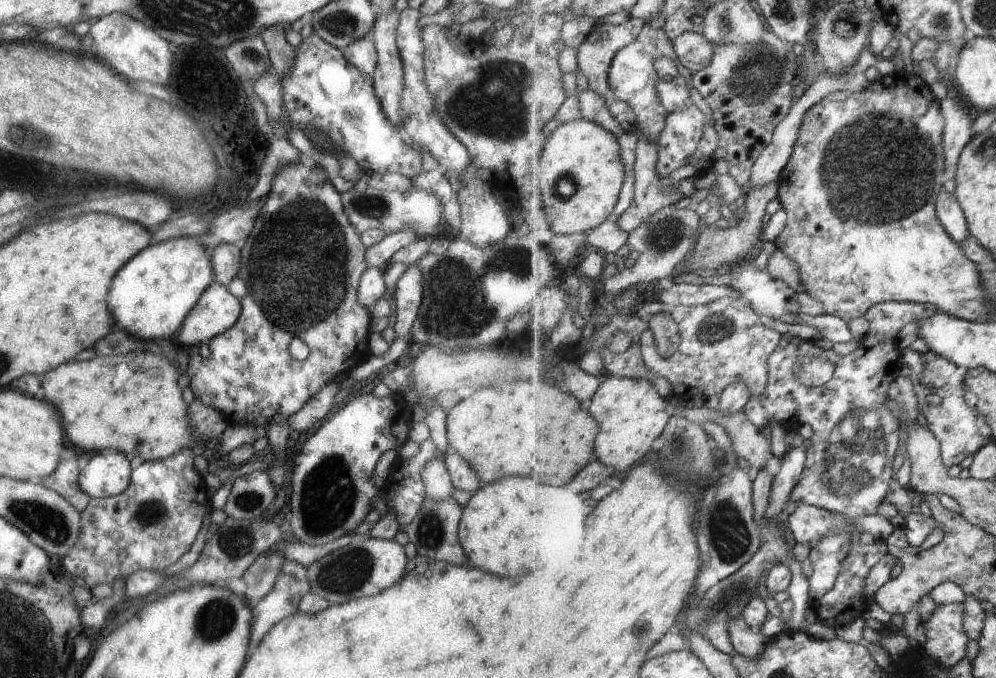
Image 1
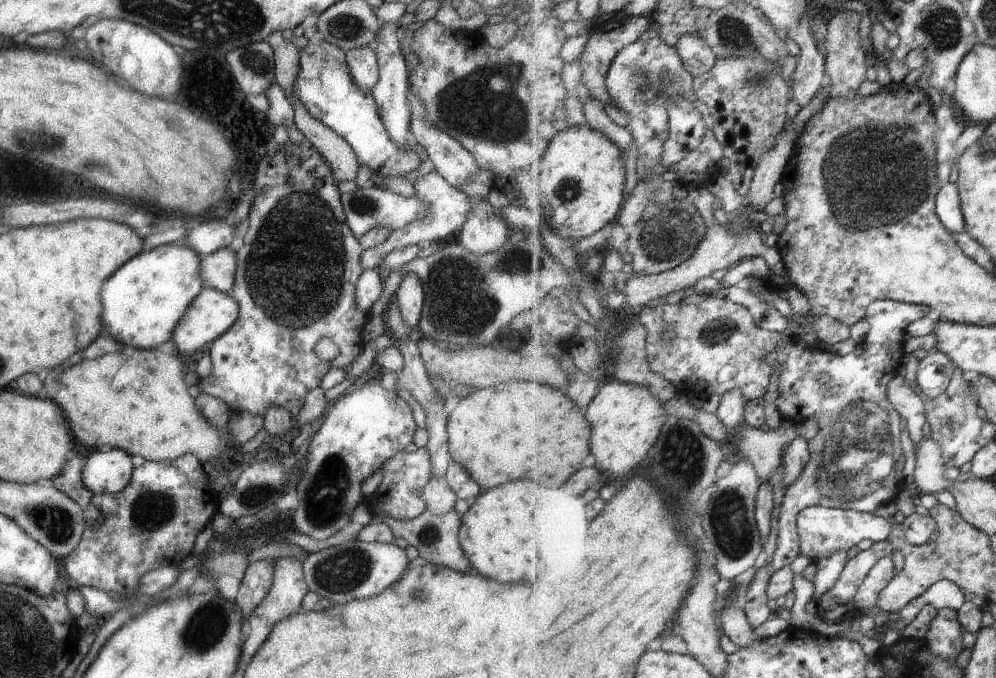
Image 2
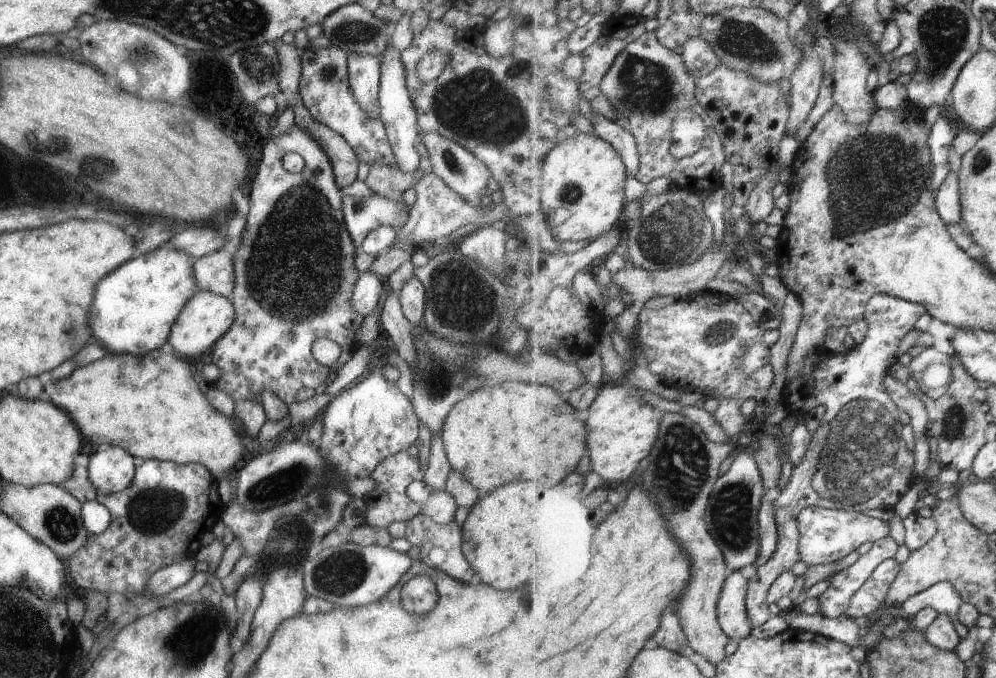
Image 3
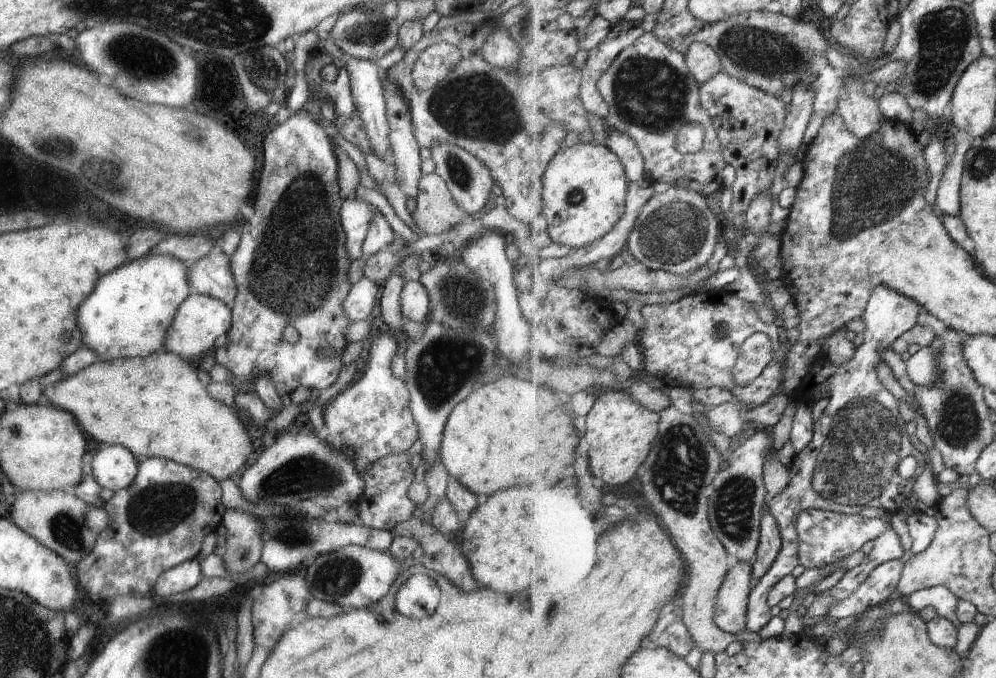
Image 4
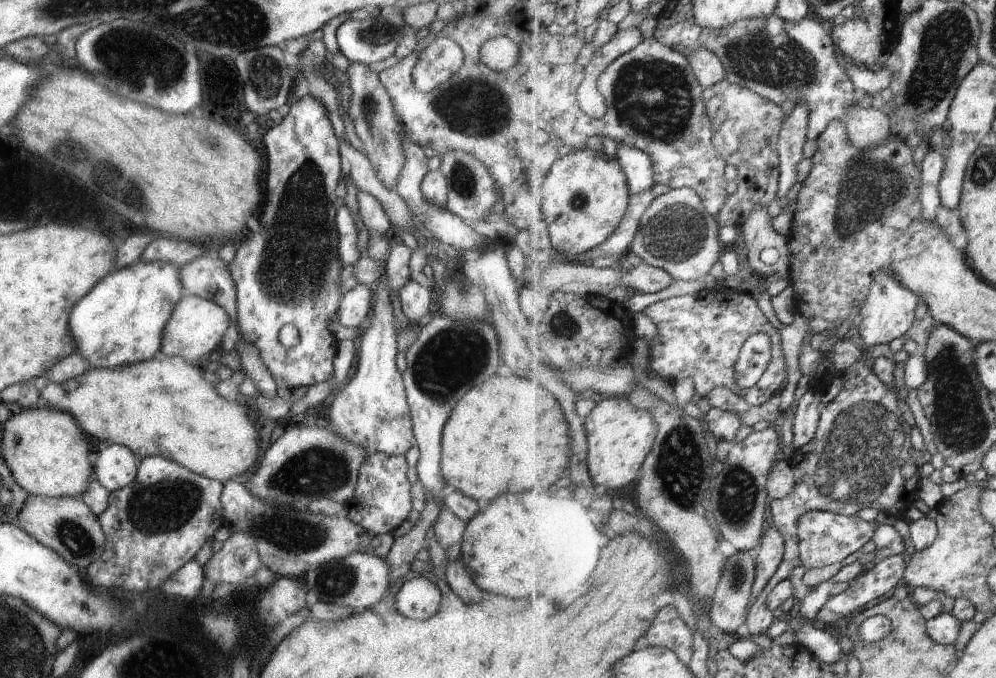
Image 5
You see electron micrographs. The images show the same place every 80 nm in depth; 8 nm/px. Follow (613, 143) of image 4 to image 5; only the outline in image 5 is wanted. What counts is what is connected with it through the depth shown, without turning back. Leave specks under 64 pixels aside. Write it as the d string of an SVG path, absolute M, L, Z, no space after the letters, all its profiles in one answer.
M625 144L617 146L616 159L621 164L622 171L625 172L632 196L645 194L647 190L651 190L657 184L653 158L649 158L639 148L625 146Z

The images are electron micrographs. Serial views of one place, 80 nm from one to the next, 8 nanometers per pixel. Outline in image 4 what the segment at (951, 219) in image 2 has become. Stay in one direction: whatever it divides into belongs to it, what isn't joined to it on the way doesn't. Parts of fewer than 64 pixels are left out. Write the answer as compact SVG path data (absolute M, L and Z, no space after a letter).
M962 145L955 147L954 152L949 155L947 170L938 189L937 205L950 216L961 215L960 192L969 149Z

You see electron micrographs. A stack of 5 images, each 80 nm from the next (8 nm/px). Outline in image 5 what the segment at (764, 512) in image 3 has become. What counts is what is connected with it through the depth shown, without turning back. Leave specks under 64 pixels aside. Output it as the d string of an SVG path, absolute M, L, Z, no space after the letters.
M771 526L768 530L765 530L761 545L755 553L757 576L752 589L750 606L753 606L759 600L759 596L765 590L765 586L769 584L769 580L773 578L779 566L781 566L784 551L785 544L781 532L775 526Z

